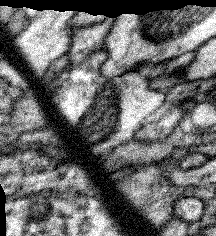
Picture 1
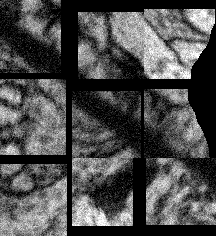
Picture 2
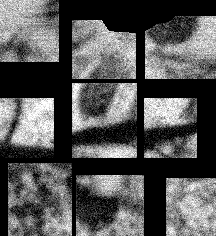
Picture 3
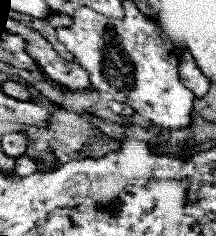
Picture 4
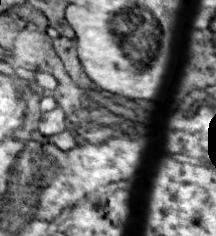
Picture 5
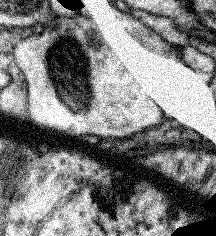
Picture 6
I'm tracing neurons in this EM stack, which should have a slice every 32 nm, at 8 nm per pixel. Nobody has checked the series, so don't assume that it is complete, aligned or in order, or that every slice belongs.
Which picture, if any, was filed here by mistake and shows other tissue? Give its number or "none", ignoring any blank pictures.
none

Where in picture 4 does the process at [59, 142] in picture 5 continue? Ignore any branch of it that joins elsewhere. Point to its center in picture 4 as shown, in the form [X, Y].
[25, 166]

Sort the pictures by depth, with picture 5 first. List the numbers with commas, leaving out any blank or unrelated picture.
5, 6, 3, 2, 1, 4

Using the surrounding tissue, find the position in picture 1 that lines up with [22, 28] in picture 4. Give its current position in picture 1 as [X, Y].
[200, 98]

